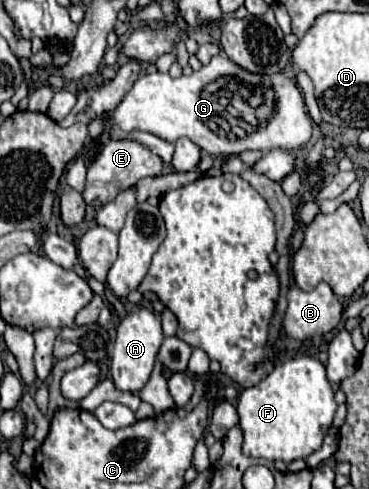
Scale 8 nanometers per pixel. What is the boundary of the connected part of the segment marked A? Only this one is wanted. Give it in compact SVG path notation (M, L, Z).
M135 308L121 320L121 324L117 328L113 356L111 356L111 378L121 392L137 394L147 384L147 380L153 372L153 364L157 360L161 342L163 342L161 320L151 310Z

